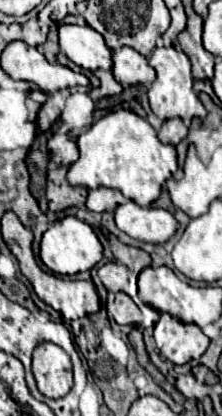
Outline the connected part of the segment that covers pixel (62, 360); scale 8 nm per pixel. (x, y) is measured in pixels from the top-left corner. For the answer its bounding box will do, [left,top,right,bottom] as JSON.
[33,343,73,397]

